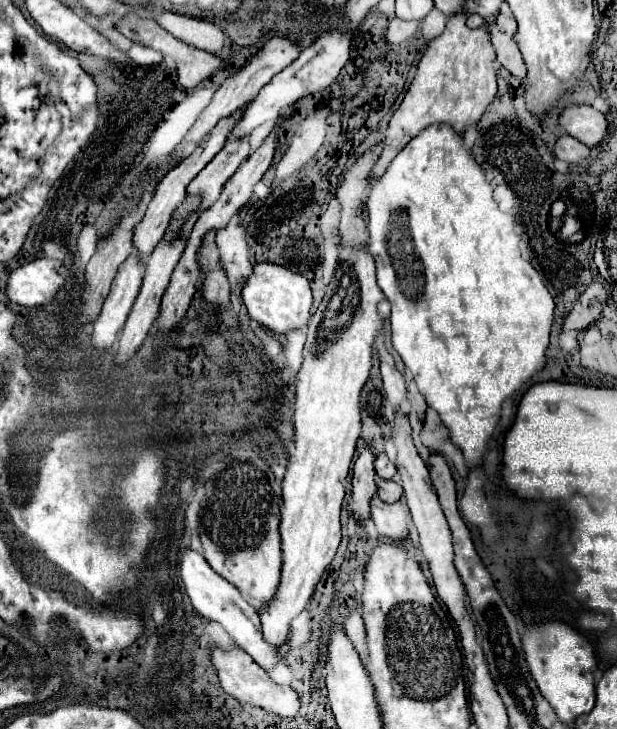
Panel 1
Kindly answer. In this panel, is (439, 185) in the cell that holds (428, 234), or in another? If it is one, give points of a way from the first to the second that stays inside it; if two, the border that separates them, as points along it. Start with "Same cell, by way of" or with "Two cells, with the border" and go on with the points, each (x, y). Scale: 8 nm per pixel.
Same cell, by way of (427, 214)

